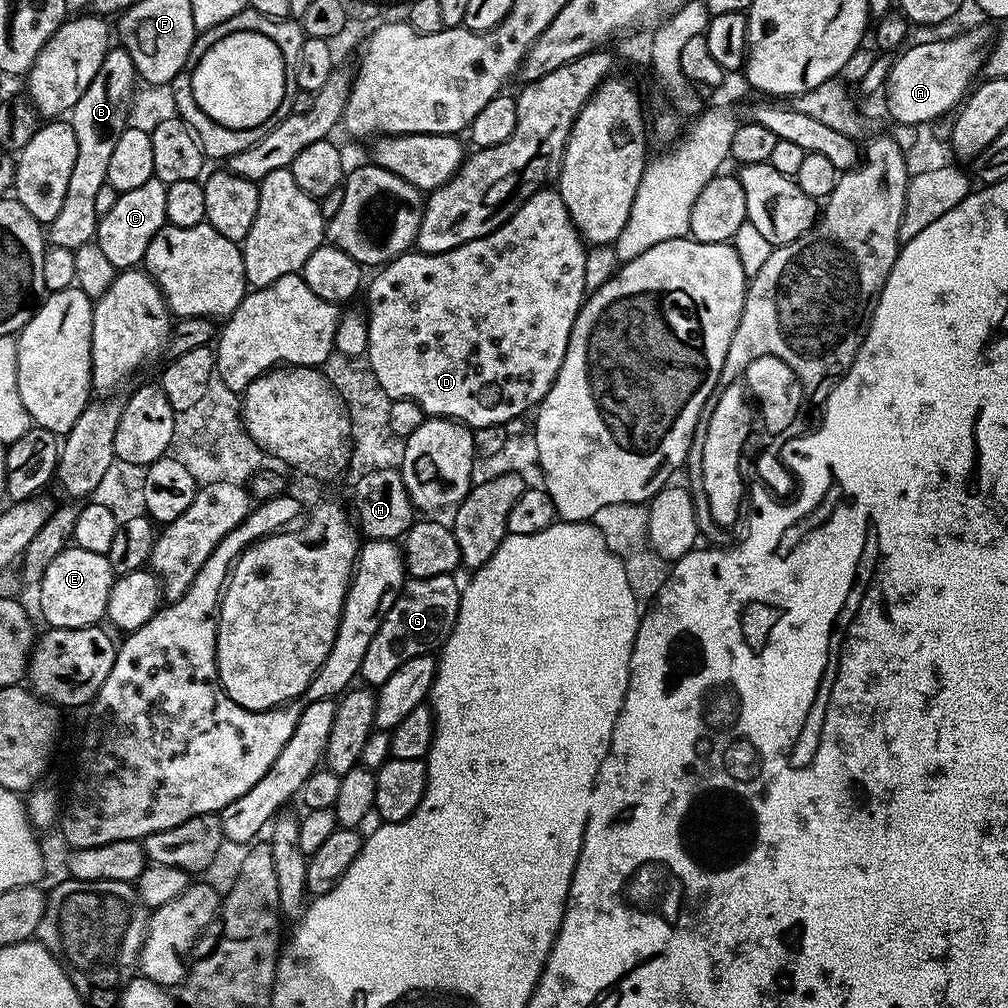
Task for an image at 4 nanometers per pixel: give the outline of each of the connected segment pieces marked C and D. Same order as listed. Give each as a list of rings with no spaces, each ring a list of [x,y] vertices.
[[[158,179],[142,182],[138,190],[121,192],[111,207],[110,212],[99,217],[96,226],[95,244],[102,246],[106,259],[118,270],[135,268],[143,261],[146,250],[158,234],[158,230],[165,227],[168,215],[166,214],[167,187]]]
[[[548,191],[533,192],[502,227],[488,236],[460,244],[456,248],[451,248],[449,252],[409,250],[403,256],[389,259],[389,264],[373,278],[372,285],[368,288],[368,306],[366,305],[368,338],[366,359],[389,401],[408,400],[429,417],[459,420],[469,428],[476,429],[507,425],[523,417],[525,415],[523,412],[527,408],[535,409],[544,399],[544,395],[550,391],[556,375],[560,372],[576,315],[586,299],[584,275],[587,262],[585,241],[568,213],[566,202],[562,202],[559,191]]]

